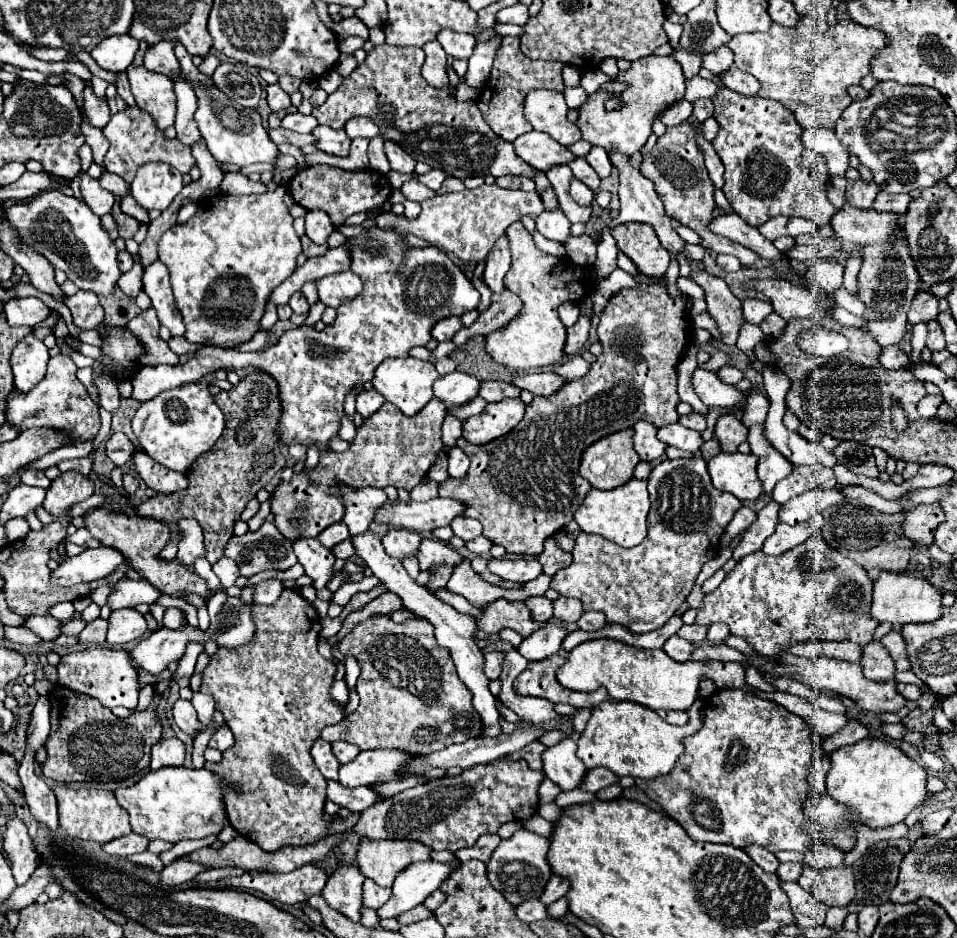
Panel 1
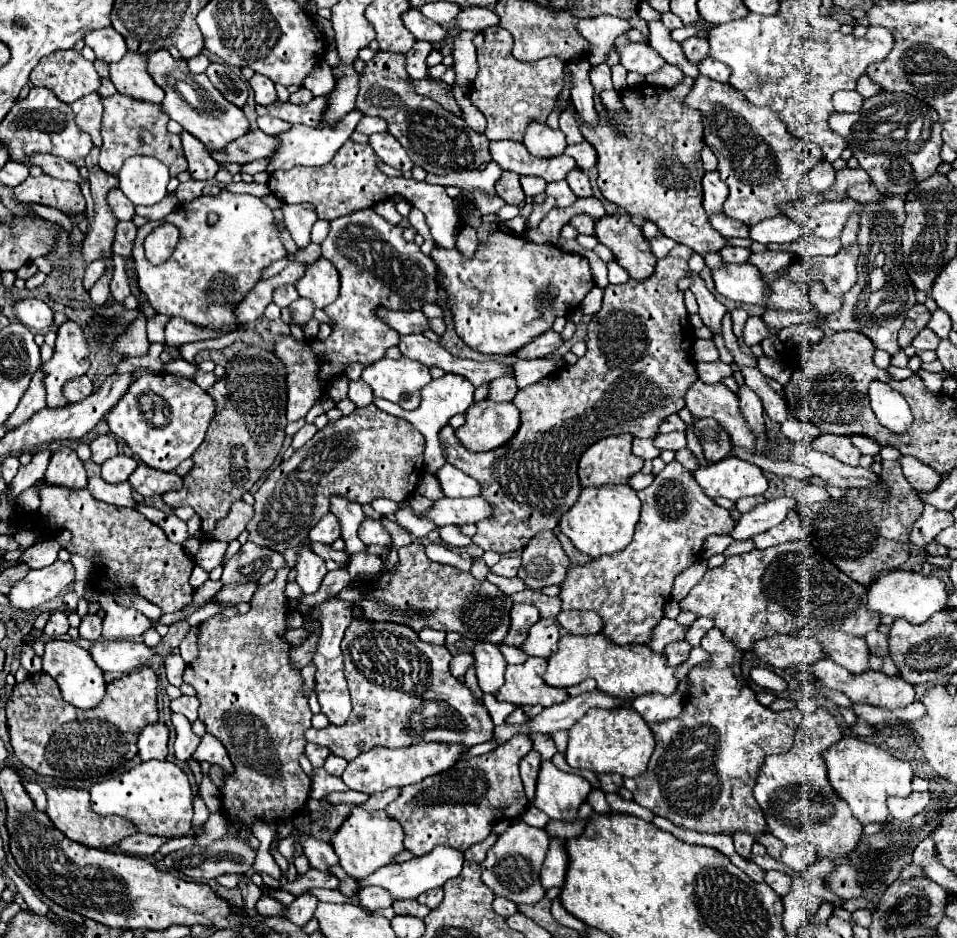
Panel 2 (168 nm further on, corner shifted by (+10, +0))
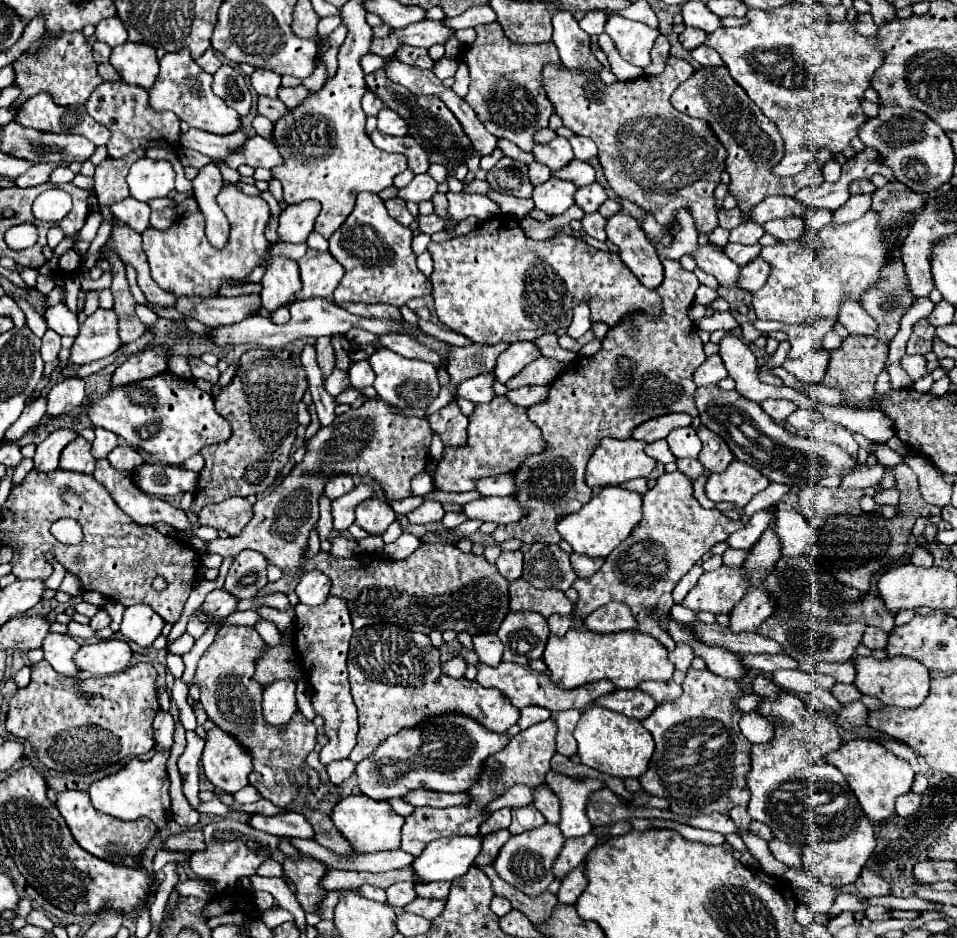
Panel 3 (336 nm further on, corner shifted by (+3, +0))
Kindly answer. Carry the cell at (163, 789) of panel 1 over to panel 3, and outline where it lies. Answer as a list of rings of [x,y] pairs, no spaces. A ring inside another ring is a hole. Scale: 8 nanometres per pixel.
[[[156,752],[152,760],[144,762],[134,758],[120,772],[106,776],[90,786],[92,806],[104,814],[110,814],[120,820],[138,820],[142,816],[150,818],[160,830],[168,826],[172,818],[172,800],[170,800],[170,776],[166,772],[168,752]]]

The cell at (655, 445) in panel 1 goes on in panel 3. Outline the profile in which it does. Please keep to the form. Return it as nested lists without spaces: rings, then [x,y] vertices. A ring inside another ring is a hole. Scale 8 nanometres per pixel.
[[[656,440],[656,442],[646,444],[644,452],[646,452],[648,456],[652,456],[654,460],[662,462],[662,464],[668,464],[668,462],[674,462],[674,460],[676,460],[676,458],[674,458],[674,454],[670,452],[670,448],[668,448],[666,440]]]

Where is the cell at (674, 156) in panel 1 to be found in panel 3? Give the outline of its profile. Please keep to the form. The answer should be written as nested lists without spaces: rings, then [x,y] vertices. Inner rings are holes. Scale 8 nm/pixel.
[[[670,56],[666,70],[658,76],[642,76],[630,82],[616,82],[612,86],[604,86],[596,72],[578,72],[566,68],[548,66],[544,70],[544,88],[554,104],[556,114],[562,116],[564,126],[574,130],[580,136],[590,138],[598,146],[598,160],[604,168],[604,176],[610,188],[616,192],[618,198],[630,200],[636,206],[650,212],[660,226],[676,226],[678,224],[678,210],[690,210],[696,230],[700,234],[710,236],[718,226],[716,206],[714,206],[714,188],[720,184],[720,174],[724,170],[726,150],[718,142],[718,138],[710,132],[704,120],[690,118],[680,114],[672,104],[672,92],[686,82],[694,74],[694,68],[680,58]]]

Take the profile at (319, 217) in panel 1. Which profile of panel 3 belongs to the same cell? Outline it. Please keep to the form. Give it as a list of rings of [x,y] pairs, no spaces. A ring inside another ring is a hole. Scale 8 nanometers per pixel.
[[[304,200],[286,210],[280,216],[278,234],[282,242],[306,242],[308,234],[314,230],[314,222],[320,214],[318,200]]]

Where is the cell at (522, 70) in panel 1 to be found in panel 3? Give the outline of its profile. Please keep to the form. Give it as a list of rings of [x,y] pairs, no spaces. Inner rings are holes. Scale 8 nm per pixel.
[[[498,22],[492,24],[482,24],[476,26],[476,40],[474,44],[466,46],[460,54],[460,58],[470,66],[470,92],[466,94],[466,102],[478,112],[478,118],[486,124],[488,132],[498,136],[498,138],[506,138],[510,142],[514,142],[520,150],[530,152],[534,146],[534,134],[540,128],[548,126],[548,118],[554,112],[554,106],[544,90],[544,80],[542,80],[542,70],[546,66],[558,66],[560,56],[558,56],[558,48],[556,44],[514,44],[506,38],[502,26]]]

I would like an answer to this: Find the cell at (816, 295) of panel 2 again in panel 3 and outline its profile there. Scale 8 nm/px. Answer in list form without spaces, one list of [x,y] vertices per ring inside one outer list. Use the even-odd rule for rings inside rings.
[[[844,300],[840,304],[838,312],[838,322],[850,332],[850,334],[864,334],[872,336],[874,334],[874,320],[866,314],[866,310],[856,302],[856,300]]]

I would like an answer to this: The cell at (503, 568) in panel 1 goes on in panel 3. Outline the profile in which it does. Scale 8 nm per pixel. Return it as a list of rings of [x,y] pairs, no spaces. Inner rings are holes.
[[[502,552],[496,560],[496,568],[506,580],[518,580],[522,576],[522,552]]]

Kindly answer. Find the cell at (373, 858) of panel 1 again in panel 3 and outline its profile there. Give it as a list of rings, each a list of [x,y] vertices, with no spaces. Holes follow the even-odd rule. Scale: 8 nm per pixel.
[[[348,796],[332,810],[332,822],[358,854],[372,854],[400,848],[400,832],[404,818],[396,814],[388,802],[376,802],[368,796]]]

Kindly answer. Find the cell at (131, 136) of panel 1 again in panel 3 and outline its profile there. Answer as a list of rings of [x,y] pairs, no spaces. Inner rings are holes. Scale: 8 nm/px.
[[[122,80],[114,82],[114,84],[102,82],[96,88],[96,92],[88,98],[86,110],[94,120],[104,124],[112,132],[112,138],[106,144],[110,158],[124,158],[138,148],[148,150],[148,148],[154,148],[154,146],[162,146],[168,152],[178,152],[182,148],[180,146],[182,130],[180,130],[178,116],[174,112],[156,112],[150,106],[148,92],[144,88],[128,86]]]

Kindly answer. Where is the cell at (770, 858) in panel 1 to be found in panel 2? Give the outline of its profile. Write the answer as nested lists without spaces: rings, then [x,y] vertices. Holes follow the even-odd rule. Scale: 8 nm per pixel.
[[[735,832],[733,834],[733,842],[735,842],[735,850],[741,854],[741,856],[747,856],[751,854],[751,846],[753,846],[753,836],[747,834],[747,832]]]

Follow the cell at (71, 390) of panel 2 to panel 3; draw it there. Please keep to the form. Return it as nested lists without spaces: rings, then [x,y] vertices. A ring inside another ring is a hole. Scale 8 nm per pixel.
[[[70,378],[56,384],[48,394],[48,414],[60,416],[68,414],[76,406],[80,406],[86,398],[86,384],[82,378]]]

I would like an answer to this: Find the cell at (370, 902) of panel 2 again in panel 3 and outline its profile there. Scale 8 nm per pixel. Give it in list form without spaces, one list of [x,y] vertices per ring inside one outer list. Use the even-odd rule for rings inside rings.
[[[396,882],[392,886],[386,888],[386,896],[388,896],[388,904],[394,908],[404,908],[406,904],[410,904],[416,898],[414,892],[414,884],[412,882]]]

